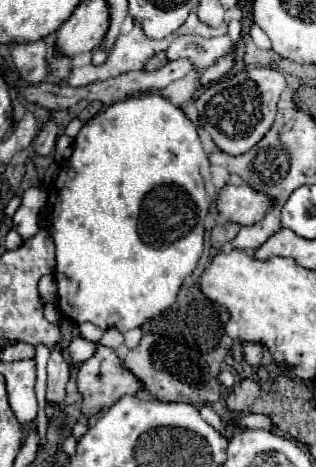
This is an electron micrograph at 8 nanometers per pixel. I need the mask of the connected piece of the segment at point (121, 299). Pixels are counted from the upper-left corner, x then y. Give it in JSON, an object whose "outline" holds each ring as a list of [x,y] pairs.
{"outline":[[[147,94],[141,98],[127,98],[117,104],[107,106],[103,112],[99,112],[95,118],[91,118],[87,124],[83,124],[79,136],[75,138],[75,150],[71,158],[65,162],[63,170],[59,172],[59,178],[55,182],[55,190],[49,194],[49,232],[55,240],[57,248],[57,266],[55,266],[55,280],[59,288],[59,310],[73,318],[77,324],[91,322],[99,326],[101,330],[107,328],[119,328],[119,332],[127,332],[131,328],[141,326],[143,322],[155,318],[163,310],[167,310],[175,298],[177,292],[185,280],[187,274],[191,274],[197,268],[197,262],[203,254],[203,236],[205,236],[205,216],[209,212],[209,206],[215,200],[215,192],[207,184],[207,178],[211,182],[211,170],[209,160],[203,150],[201,138],[197,134],[195,124],[169,100],[157,94]]]}

